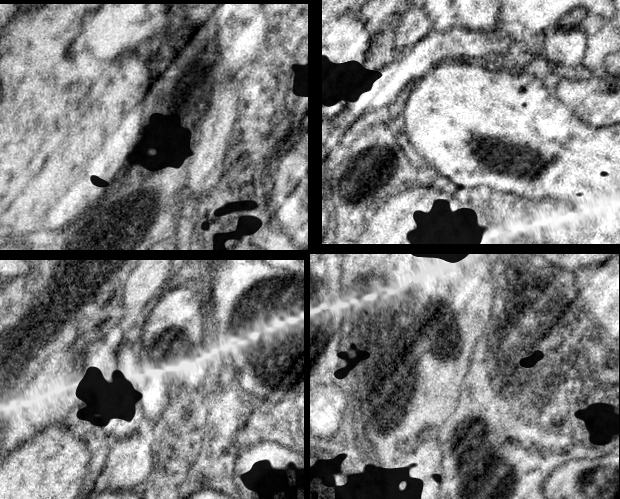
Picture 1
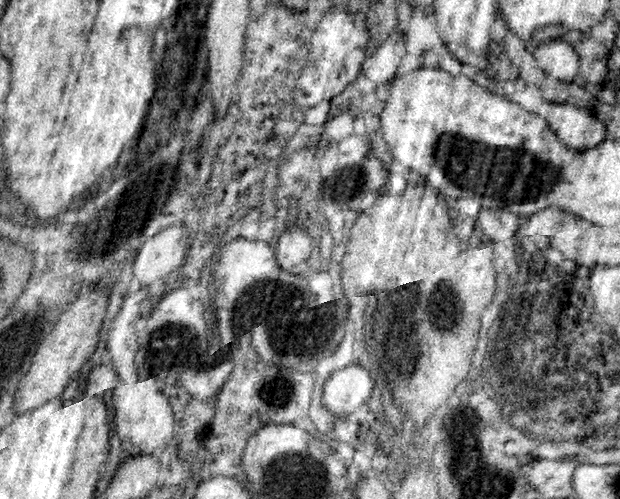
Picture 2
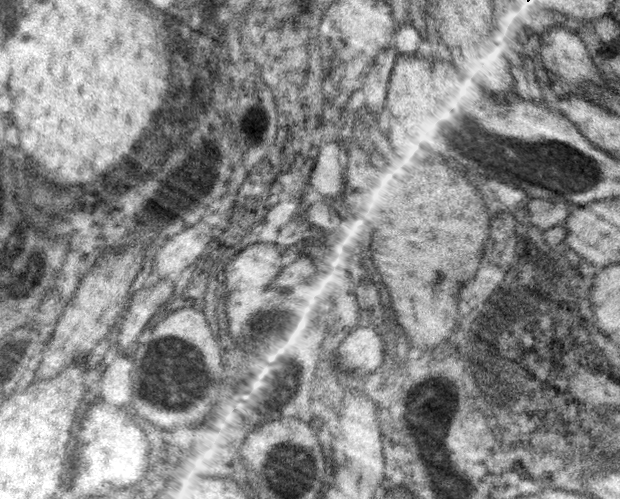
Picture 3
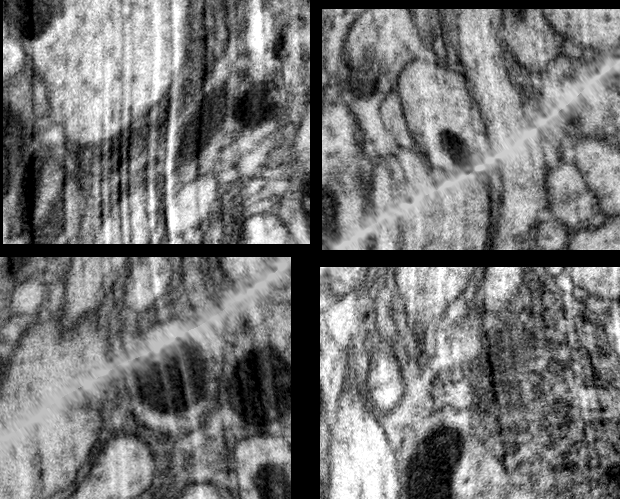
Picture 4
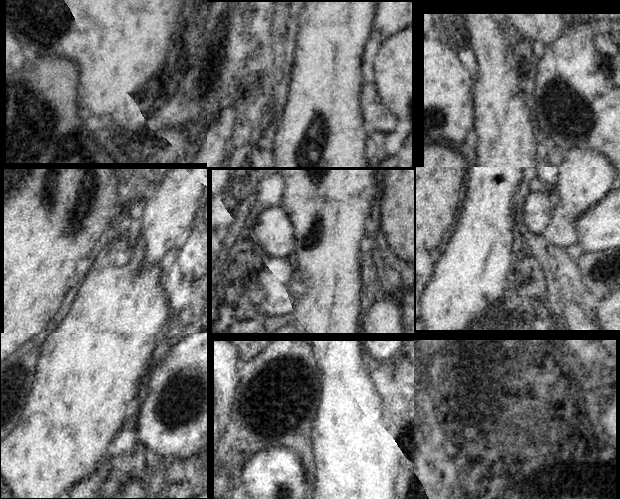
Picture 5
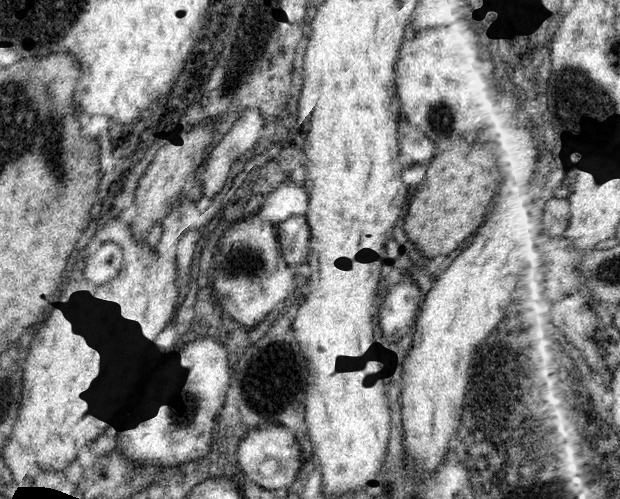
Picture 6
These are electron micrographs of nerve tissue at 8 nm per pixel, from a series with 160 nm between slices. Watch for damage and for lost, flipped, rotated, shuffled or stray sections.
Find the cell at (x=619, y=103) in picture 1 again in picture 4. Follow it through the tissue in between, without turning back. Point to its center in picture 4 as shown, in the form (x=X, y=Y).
(x=615, y=177)

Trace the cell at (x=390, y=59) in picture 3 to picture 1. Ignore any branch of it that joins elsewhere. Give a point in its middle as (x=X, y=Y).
(x=414, y=28)

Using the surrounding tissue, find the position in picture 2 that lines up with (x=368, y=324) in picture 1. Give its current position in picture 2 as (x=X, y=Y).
(x=377, y=318)

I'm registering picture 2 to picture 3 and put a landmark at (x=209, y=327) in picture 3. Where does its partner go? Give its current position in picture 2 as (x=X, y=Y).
(x=208, y=319)

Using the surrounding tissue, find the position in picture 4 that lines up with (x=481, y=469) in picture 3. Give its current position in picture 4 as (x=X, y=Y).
(x=502, y=498)

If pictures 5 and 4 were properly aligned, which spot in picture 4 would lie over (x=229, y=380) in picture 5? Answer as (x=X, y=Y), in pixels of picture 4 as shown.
(x=209, y=362)

